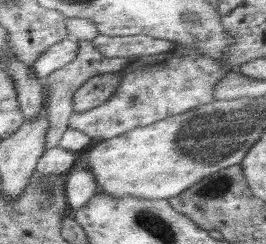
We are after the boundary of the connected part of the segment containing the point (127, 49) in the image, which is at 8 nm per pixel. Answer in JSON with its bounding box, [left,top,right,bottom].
[91,34,176,58]

